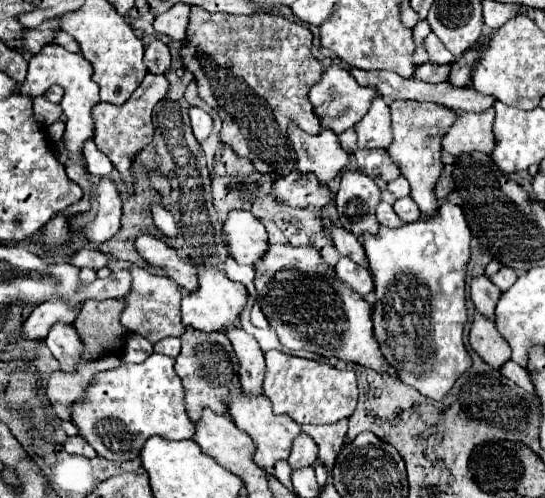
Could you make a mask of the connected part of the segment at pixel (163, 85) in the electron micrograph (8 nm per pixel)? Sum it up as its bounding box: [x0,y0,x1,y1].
[91,74,169,186]

